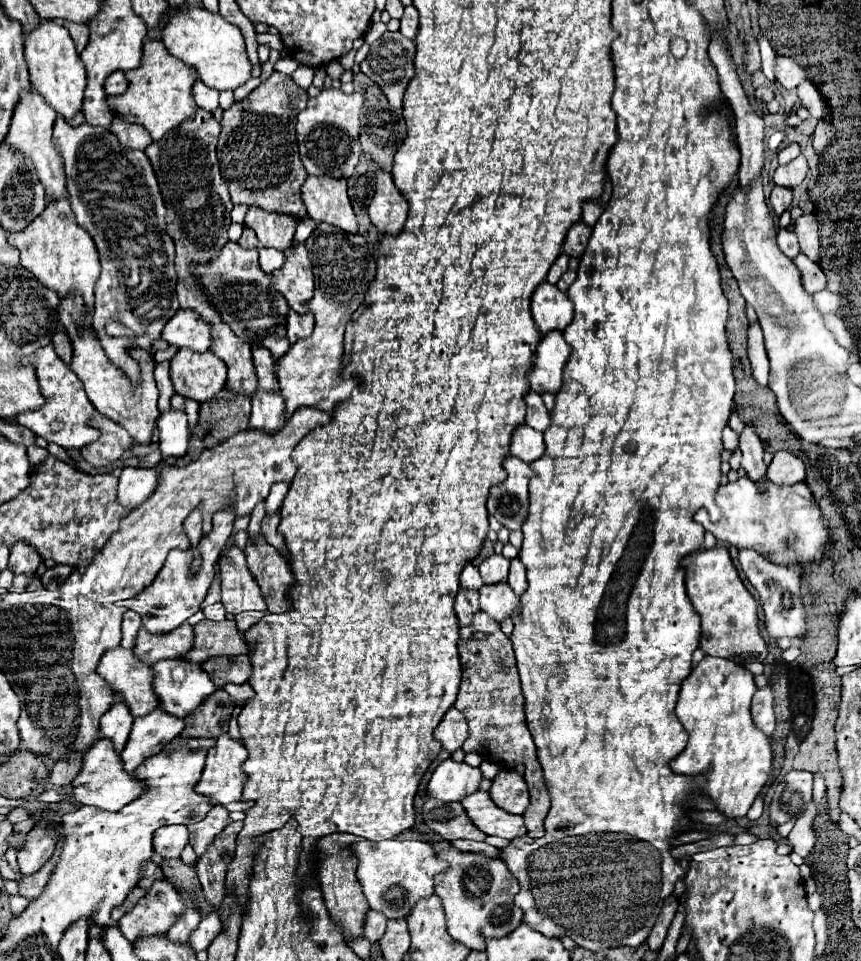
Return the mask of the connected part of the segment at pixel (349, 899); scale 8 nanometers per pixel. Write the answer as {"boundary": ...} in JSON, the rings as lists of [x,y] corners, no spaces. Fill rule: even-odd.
{"boundary":[[[331,834],[319,840],[319,888],[323,892],[323,900],[327,906],[327,912],[331,920],[341,928],[345,938],[361,938],[363,936],[363,924],[365,916],[369,912],[369,904],[361,892],[361,884],[355,876],[357,872],[357,856],[351,850],[353,842],[359,842],[361,838],[353,834]]]}

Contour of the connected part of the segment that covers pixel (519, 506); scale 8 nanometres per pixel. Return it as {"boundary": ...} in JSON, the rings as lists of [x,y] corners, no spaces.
{"boundary":[[[507,456],[503,462],[503,468],[507,470],[507,480],[493,486],[487,510],[491,516],[495,516],[507,530],[521,530],[527,512],[529,512],[529,490],[527,484],[533,476],[533,470],[527,462]]]}

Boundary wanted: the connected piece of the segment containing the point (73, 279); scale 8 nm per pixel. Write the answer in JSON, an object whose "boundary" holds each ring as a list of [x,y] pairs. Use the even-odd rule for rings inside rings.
{"boundary":[[[69,200],[49,202],[43,214],[39,214],[23,232],[9,234],[9,244],[21,252],[21,266],[29,270],[45,288],[55,290],[61,298],[71,292],[81,294],[85,300],[85,308],[89,312],[95,308],[93,286],[101,272],[99,254],[87,230],[77,226]]]}

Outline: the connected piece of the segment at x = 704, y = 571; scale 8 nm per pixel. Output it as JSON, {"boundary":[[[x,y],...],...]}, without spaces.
{"boundary":[[[715,546],[711,550],[699,550],[695,556],[689,556],[683,560],[685,572],[685,586],[687,596],[695,608],[695,612],[701,616],[701,650],[709,656],[721,656],[721,658],[733,658],[733,656],[749,656],[755,660],[767,658],[767,644],[759,630],[759,618],[757,618],[757,602],[751,596],[751,592],[745,588],[745,584],[739,578],[739,572],[735,570],[729,550],[725,546]]]}

